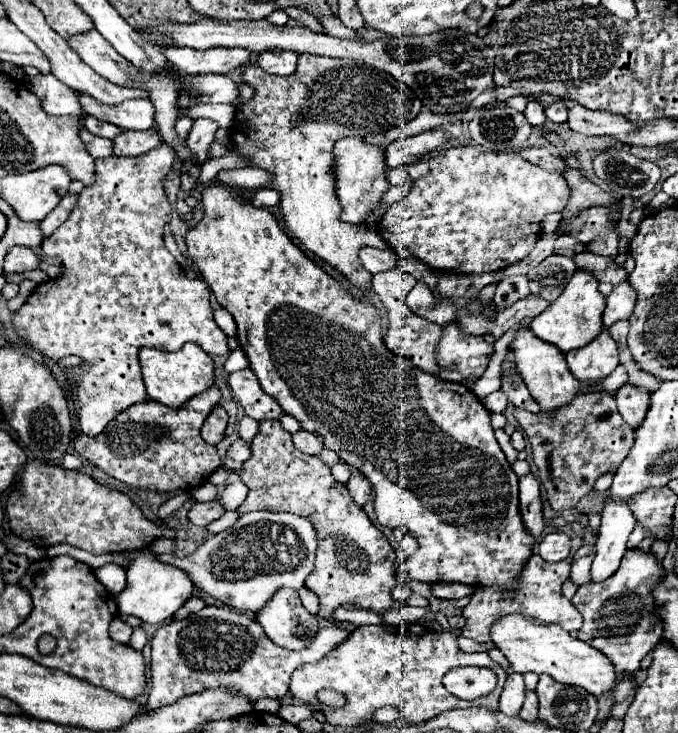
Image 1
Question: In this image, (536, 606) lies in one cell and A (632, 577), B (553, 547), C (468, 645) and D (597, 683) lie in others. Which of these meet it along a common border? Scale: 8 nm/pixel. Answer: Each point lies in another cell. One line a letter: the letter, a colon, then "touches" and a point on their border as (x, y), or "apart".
A: touches (579, 613)
B: touches (550, 561)
C: touches (475, 639)
D: touches (529, 617)

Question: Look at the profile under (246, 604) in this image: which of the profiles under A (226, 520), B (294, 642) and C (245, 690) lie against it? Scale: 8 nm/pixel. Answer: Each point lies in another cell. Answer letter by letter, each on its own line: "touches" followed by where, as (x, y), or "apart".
A: touches (226, 529)
B: touches (273, 594)
C: touches (233, 608)

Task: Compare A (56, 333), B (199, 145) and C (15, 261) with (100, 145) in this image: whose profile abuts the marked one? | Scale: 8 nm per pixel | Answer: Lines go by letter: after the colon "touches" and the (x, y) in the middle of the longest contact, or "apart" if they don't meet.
A: touches (103, 157)
B: apart
C: apart

